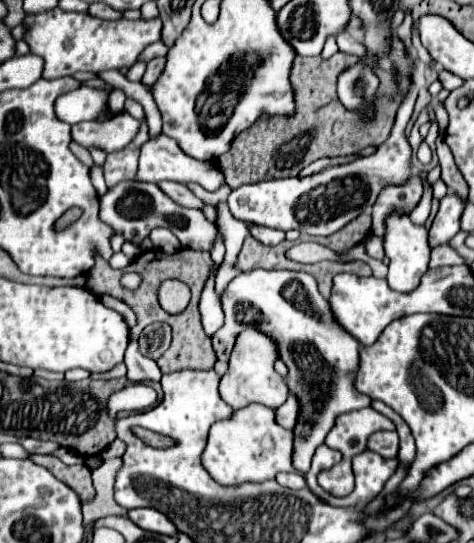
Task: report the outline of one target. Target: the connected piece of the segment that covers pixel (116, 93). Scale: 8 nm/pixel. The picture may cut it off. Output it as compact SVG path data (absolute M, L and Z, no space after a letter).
M114 89L108 99L109 108L113 114L118 114L124 109L126 95L121 89Z

